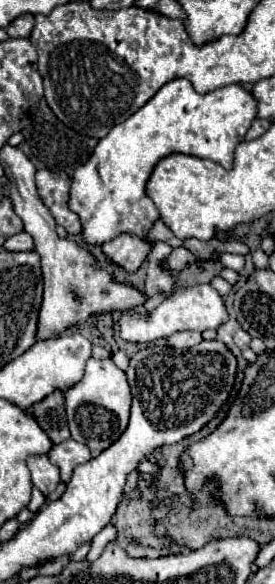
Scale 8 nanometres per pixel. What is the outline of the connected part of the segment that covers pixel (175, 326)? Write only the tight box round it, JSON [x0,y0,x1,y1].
[118,285,228,343]

